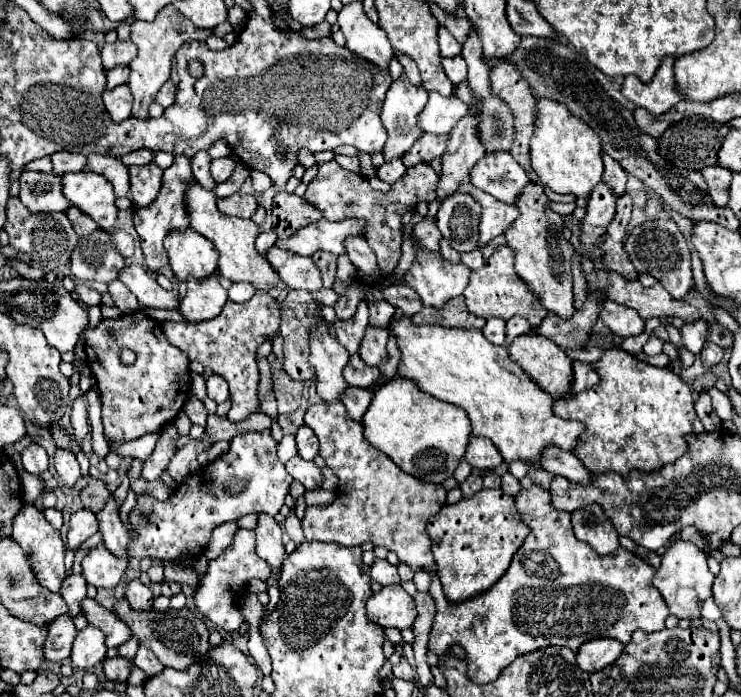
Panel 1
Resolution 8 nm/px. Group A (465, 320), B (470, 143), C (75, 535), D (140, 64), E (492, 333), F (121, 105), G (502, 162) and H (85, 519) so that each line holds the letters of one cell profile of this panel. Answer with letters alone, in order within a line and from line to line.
A
B
C H
D
E
F
G

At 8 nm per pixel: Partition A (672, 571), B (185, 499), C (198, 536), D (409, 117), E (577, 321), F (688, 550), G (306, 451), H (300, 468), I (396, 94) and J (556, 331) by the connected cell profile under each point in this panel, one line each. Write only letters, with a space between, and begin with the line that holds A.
A F
B C
D I
E J
G
H

